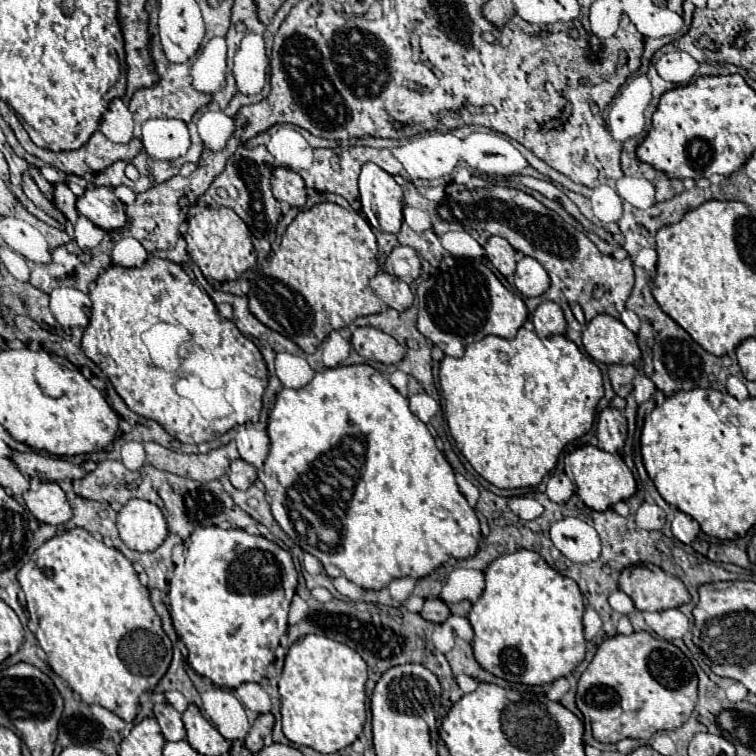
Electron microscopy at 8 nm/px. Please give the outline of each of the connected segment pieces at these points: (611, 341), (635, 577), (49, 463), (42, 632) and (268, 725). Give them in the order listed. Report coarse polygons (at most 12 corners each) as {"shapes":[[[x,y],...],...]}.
{"shapes":[[[602,313],[582,333],[586,353],[606,365],[636,363],[636,335]],[[632,565],[620,589],[638,611],[690,601],[684,583],[656,565]],[[14,453],[26,477],[64,481],[86,477],[80,465],[40,453]],[[66,529],[18,571],[48,665],[132,723],[172,661],[132,563]],[[258,715],[246,735],[246,747],[258,753],[272,733],[274,715]]]}

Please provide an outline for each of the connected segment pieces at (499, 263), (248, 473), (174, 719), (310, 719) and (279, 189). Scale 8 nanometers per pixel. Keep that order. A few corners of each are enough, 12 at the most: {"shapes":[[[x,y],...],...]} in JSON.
{"shapes":[[[504,237],[484,245],[488,261],[504,275],[516,271],[516,251]],[[236,459],[228,477],[236,489],[248,489],[256,481],[256,469]],[[168,703],[154,705],[166,741],[186,739],[180,713]],[[324,635],[288,649],[286,739],[320,753],[366,721],[366,661]],[[276,167],[272,193],[290,207],[306,203],[302,177]]]}

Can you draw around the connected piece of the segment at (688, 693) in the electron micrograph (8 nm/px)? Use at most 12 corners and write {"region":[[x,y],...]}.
{"region":[[646,631],[614,635],[578,679],[600,743],[686,723],[688,657]]}

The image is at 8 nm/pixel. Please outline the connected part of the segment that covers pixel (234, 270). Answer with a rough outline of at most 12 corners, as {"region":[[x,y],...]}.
{"region":[[232,209],[188,217],[184,239],[206,279],[256,265],[248,227]]}

